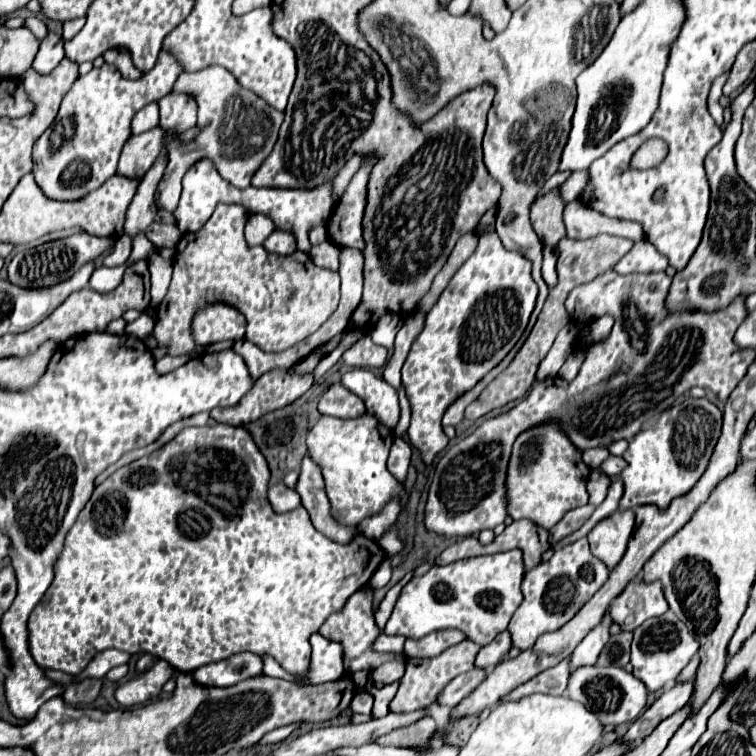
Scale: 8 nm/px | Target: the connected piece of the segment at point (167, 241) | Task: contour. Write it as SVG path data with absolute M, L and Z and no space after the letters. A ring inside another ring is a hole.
M152 223L144 235L148 237L157 248L175 248L180 241L180 231L176 225L162 225L162 223Z

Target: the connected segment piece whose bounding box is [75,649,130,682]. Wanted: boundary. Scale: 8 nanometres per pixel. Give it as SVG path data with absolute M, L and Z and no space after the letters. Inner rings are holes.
M118 649L102 651L102 653L94 655L94 659L88 663L88 667L80 675L76 675L75 680L78 682L84 679L102 679L112 667L128 663L128 659L130 659L130 655L122 653Z

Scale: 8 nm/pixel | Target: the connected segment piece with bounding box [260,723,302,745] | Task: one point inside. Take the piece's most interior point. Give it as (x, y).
(280, 734)

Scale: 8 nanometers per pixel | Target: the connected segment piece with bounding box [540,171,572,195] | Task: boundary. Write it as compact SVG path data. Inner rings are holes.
M558 171L558 173L554 173L554 175L552 175L552 177L546 181L546 185L544 185L544 189L540 191L540 195L542 195L544 191L550 191L552 187L562 185L562 183L564 183L564 181L570 177L570 173L572 173L572 171Z

